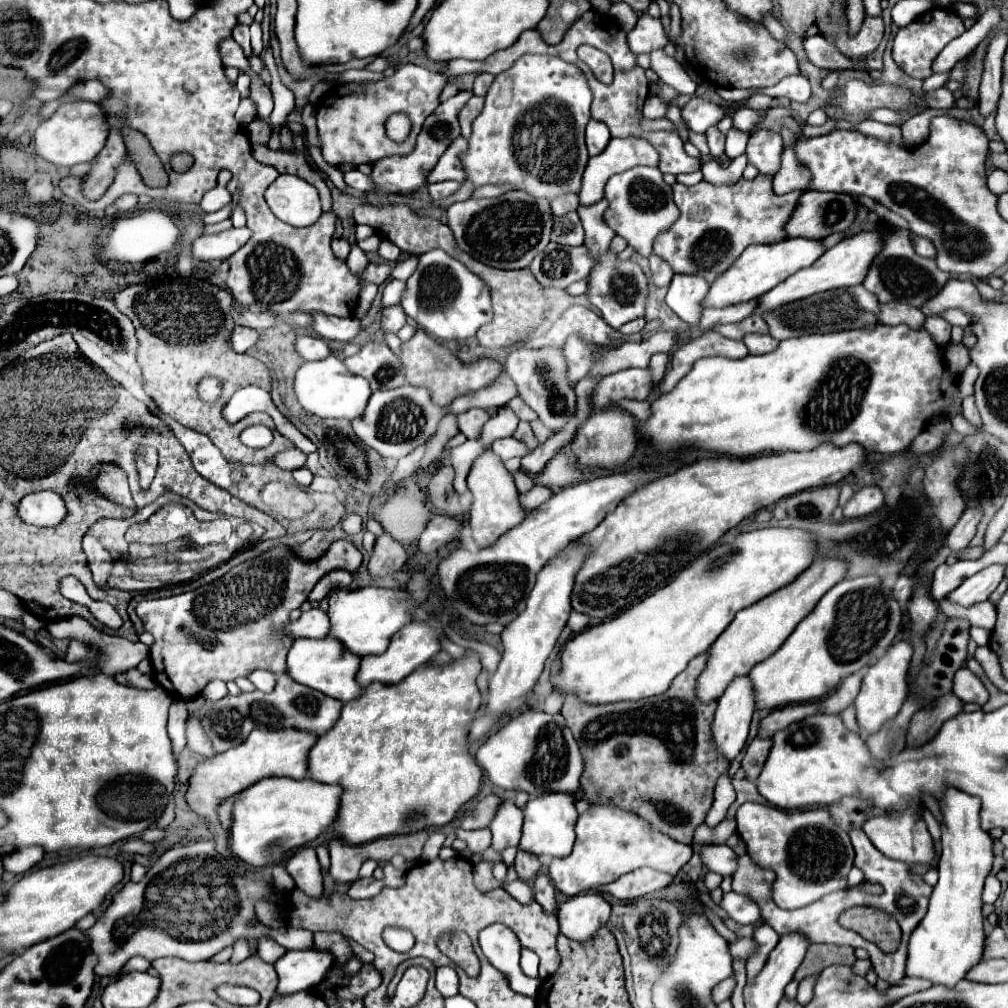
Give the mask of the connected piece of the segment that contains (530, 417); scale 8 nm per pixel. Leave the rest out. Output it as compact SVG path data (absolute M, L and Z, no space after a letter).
M514 397L512 401L508 401L508 407L518 415L520 421L534 421L534 419L538 419L536 411L532 411L520 397Z

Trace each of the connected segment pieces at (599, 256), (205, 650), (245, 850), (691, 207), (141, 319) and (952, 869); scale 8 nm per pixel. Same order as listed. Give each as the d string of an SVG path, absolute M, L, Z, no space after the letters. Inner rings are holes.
M602 199L602 201L594 203L592 207L578 209L578 215L580 215L584 231L586 231L584 245L590 253L590 257L594 259L594 267L588 273L588 299L610 327L620 329L624 323L628 323L632 319L644 317L648 295L650 295L650 283L638 263L634 263L632 259L622 261L614 251L610 251L610 241L616 233L604 221L606 209L608 209L608 201Z
M334 541L330 549L314 561L304 561L290 547L278 545L254 557L252 561L236 565L224 577L206 585L204 591L188 591L164 599L140 601L136 605L136 615L142 619L144 629L154 635L154 643L148 647L152 667L156 669L154 679L172 695L180 699L190 699L196 697L202 691L202 687L214 679L234 681L238 677L248 677L256 669L284 673L286 653L292 645L292 639L284 639L280 635L280 627L288 623L290 611L300 607L308 599L308 593L324 573L332 569L346 569L354 573L360 567L360 563L362 563L362 553L350 541Z
M262 779L236 795L232 805L230 853L250 867L284 865L298 849L314 841L336 819L340 803L338 785L324 785L312 779Z
M758 175L752 181L740 179L734 185L712 185L708 181L700 181L686 187L682 183L674 183L672 191L680 217L656 237L654 253L668 261L674 273L704 275L708 283L724 273L724 269L728 269L748 245L782 241L786 237L784 223L800 197L800 191L776 195L772 191L772 177L766 175Z
M164 277L150 283L132 285L116 295L116 307L120 311L126 311L126 317L130 317L136 327L136 359L142 367L144 391L158 405L160 413L208 435L212 443L216 443L216 447L224 453L224 457L232 459L234 463L266 463L268 457L276 451L292 447L288 439L278 435L272 418L268 414L253 413L253 416L246 416L232 425L224 421L222 409L226 407L232 393L246 385L260 385L264 389L270 389L270 373L258 359L230 351L226 343L234 321L230 313L222 311L216 305L232 305L232 295L208 281L200 281L194 277ZM204 375L222 377L224 391L218 403L204 405L198 399L196 383ZM250 425L270 427L274 433L274 441L264 449L250 449L242 445L240 433Z
M948 787L938 799L942 811L942 857L938 863L940 879L932 891L930 907L920 925L912 931L908 943L906 975L928 979L934 985L952 987L970 967L974 967L984 953L982 929L982 887L992 869L992 839L980 827L980 799L960 789Z

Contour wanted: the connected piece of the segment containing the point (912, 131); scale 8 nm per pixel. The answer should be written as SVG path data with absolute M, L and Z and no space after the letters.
M926 109L914 117L910 117L904 125L902 125L902 137L904 137L904 143L908 147L918 147L926 141L928 137L928 125L930 125L930 119L934 115L944 115L946 111L934 111L934 109Z

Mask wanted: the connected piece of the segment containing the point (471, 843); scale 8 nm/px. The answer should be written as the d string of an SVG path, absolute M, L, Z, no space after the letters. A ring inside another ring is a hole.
M456 829L456 837L466 841L472 853L484 853L490 847L490 829L476 829L476 831Z

